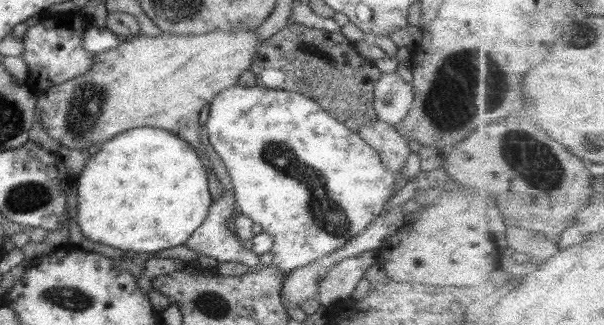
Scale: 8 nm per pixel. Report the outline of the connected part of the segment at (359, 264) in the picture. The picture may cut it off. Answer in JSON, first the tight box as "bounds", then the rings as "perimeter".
{"bounds":[314,250,377,308],"perimeter":[[[369,250],[333,265],[321,281],[317,281],[314,300],[326,308],[345,301],[355,291],[357,283],[364,278],[366,268],[376,263],[377,250]]]}

